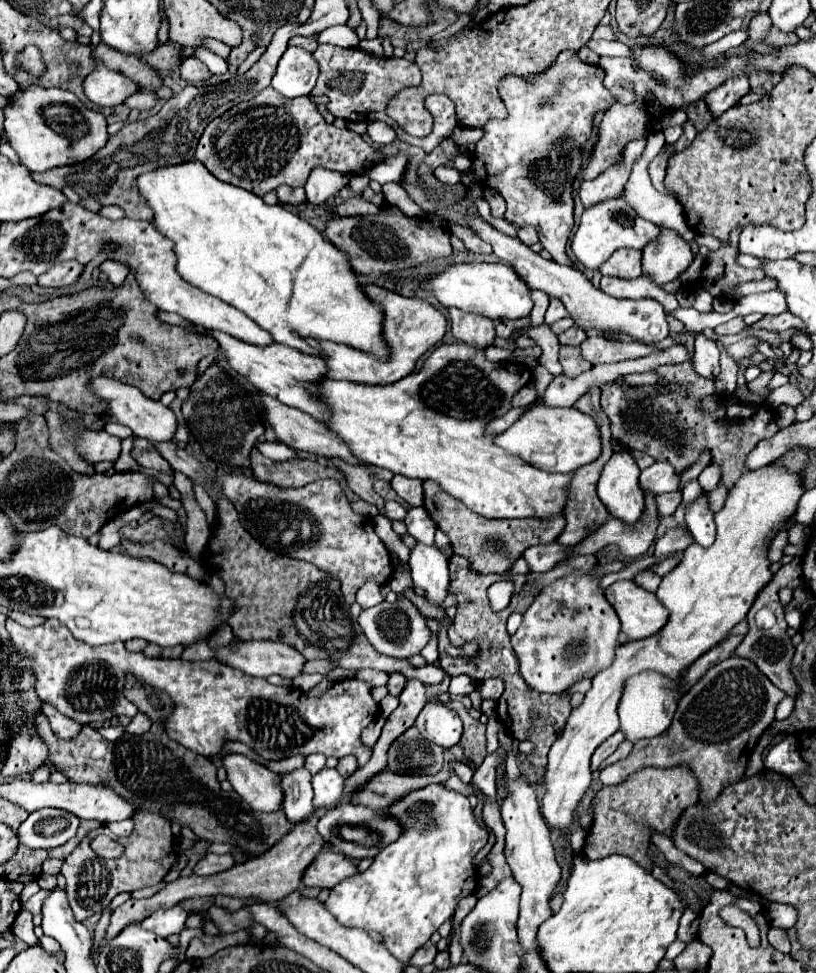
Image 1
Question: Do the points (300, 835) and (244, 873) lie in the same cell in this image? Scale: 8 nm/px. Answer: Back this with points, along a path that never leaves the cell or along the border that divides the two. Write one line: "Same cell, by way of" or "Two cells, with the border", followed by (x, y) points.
Same cell, by way of (277, 866)

